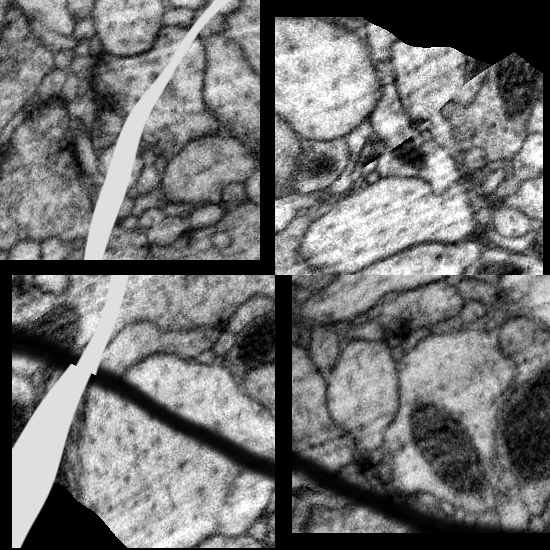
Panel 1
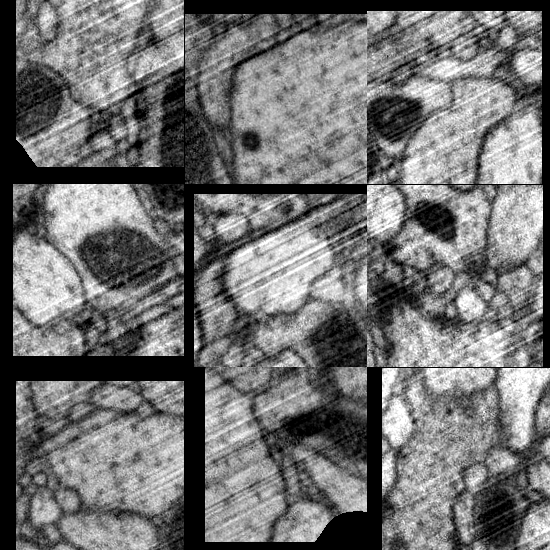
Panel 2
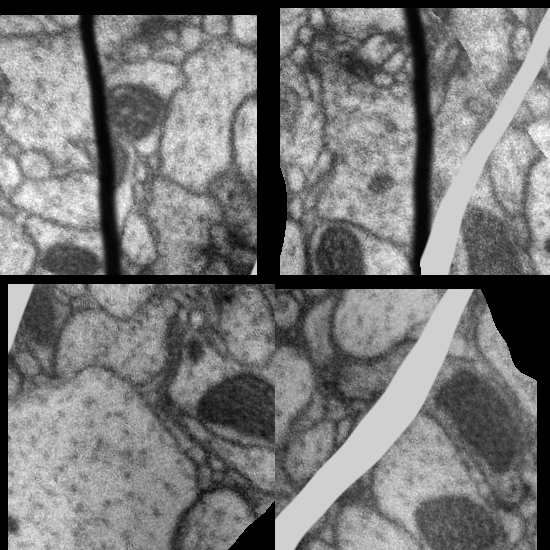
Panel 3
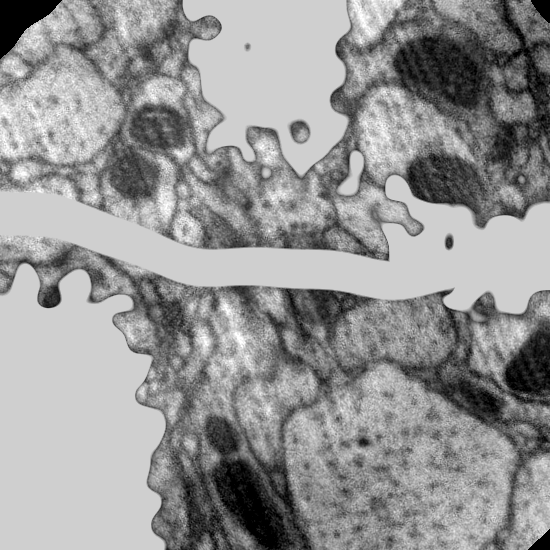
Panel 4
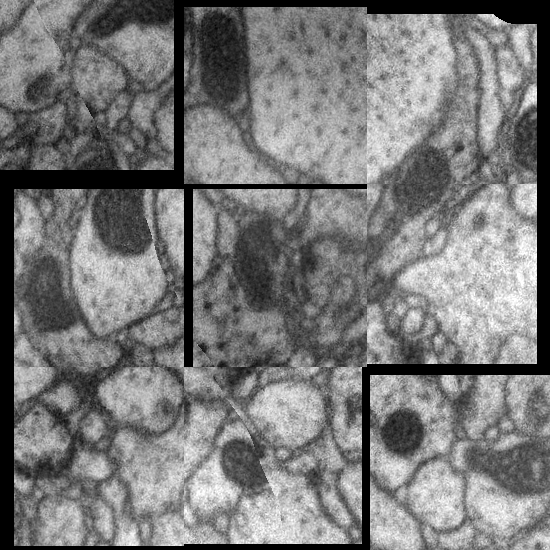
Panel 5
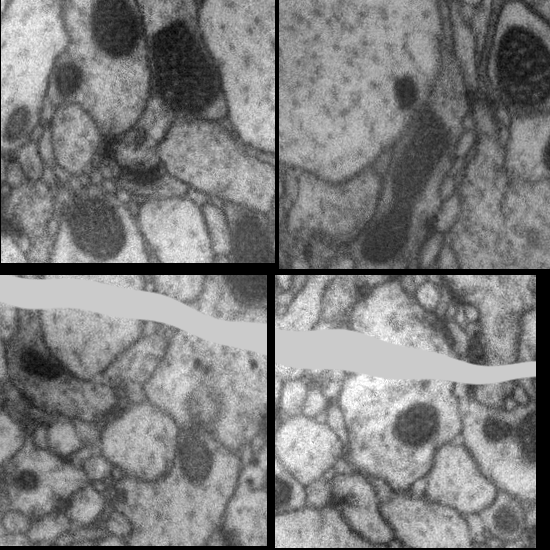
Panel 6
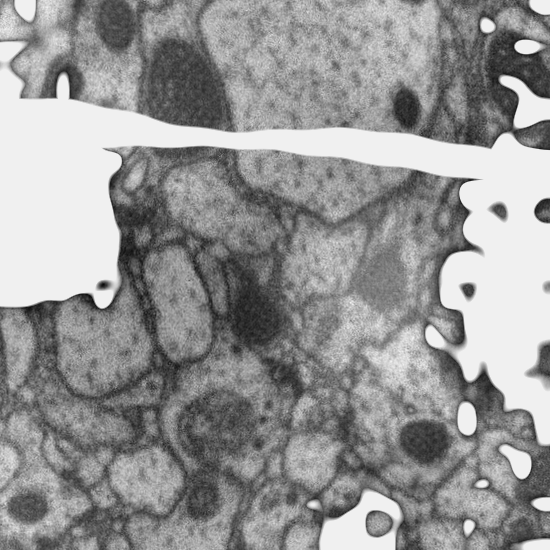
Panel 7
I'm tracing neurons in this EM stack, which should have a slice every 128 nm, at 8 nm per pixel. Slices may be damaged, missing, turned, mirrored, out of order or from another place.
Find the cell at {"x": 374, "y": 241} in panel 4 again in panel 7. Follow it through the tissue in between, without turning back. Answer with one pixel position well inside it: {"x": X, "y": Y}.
{"x": 183, "y": 325}

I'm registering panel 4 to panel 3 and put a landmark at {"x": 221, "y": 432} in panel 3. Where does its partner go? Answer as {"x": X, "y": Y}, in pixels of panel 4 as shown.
{"x": 526, "y": 396}

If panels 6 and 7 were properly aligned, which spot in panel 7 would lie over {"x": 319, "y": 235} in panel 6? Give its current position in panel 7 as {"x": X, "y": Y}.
{"x": 314, "y": 270}

